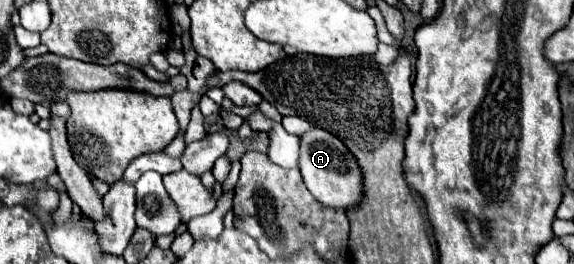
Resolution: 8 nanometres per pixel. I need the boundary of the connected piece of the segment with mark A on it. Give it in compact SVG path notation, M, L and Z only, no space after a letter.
M310 129L300 137L300 163L298 163L304 183L310 193L326 207L350 209L362 199L362 173L354 155L346 145L324 129Z

